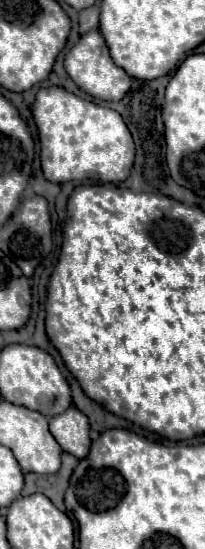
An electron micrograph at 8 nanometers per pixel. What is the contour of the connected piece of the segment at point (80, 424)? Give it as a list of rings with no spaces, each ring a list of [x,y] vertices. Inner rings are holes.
[[[68,407],[68,411],[52,417],[50,431],[66,453],[70,453],[78,459],[84,459],[84,455],[88,455],[90,425],[88,425],[88,417],[82,411],[78,411],[76,407]]]

